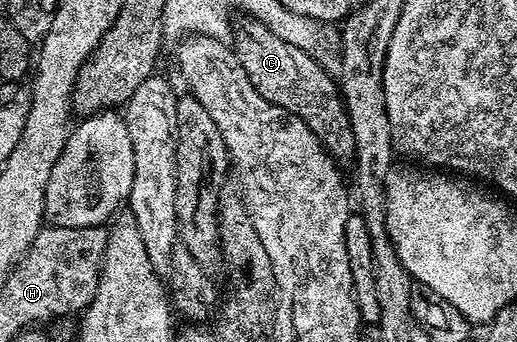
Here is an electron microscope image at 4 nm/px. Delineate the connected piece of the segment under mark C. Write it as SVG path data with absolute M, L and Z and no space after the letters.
M251 17L239 19L242 20L239 23L237 20L232 27L232 50L237 55L244 73L248 73L248 81L252 81L252 85L256 85L256 93L260 93L260 97L272 101L272 105L283 107L291 117L304 121L304 125L308 125L308 129L312 129L314 136L320 140L323 147L330 152L335 160L349 160L354 154L352 125L336 79L326 73L321 62L314 59L310 53L280 40L276 34L272 33L271 29L266 28L258 19Z

